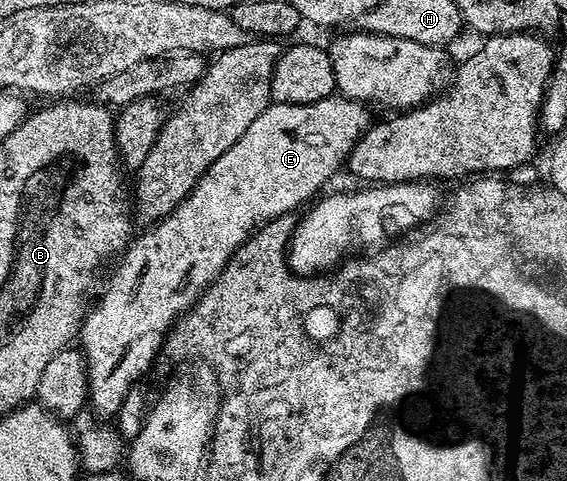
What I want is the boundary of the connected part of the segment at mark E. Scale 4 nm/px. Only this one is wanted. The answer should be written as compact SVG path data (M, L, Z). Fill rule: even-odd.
M342 95L324 97L306 105L270 103L247 127L239 141L207 167L207 175L199 179L197 186L169 214L162 216L161 222L150 233L132 242L132 252L126 255L125 268L117 276L117 284L109 291L100 312L84 320L79 329L79 345L89 370L89 383L97 381L97 389L101 389L105 371L113 367L117 367L113 381L117 381L118 376L136 377L141 381L141 369L151 369L153 360L158 360L169 317L181 313L197 293L205 294L217 280L225 269L225 253L245 237L249 221L261 221L261 217L270 217L273 221L273 213L281 213L281 209L289 211L289 205L300 210L306 204L305 193L316 198L336 175L337 168L346 164L355 143L370 128L371 120L365 109L368 108L362 102Z

